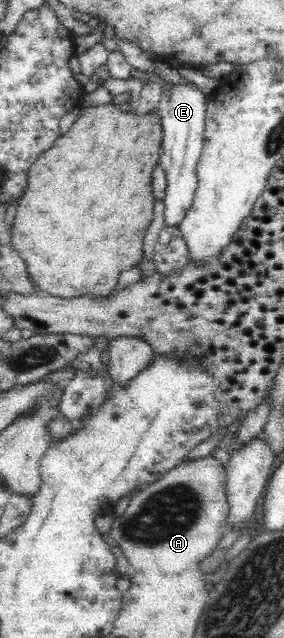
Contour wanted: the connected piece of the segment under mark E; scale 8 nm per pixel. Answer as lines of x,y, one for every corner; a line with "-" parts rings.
162,82
158,113
163,129
162,148
164,148
164,154
159,158
159,163
167,178
163,200
166,227
178,226
193,201
197,187
197,162
204,139
206,101
207,94
202,93
194,83

